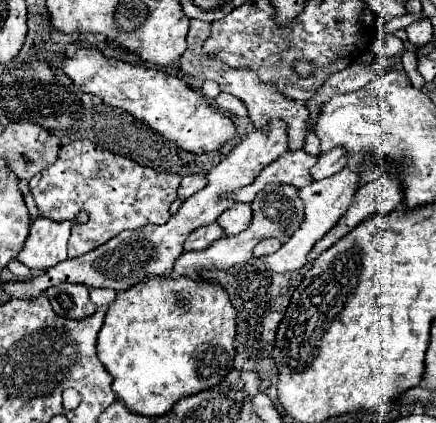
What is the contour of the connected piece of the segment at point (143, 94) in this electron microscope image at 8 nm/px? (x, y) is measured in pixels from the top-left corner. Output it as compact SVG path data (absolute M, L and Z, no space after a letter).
M80 44L76 56L66 60L64 74L82 92L96 94L104 100L104 104L126 110L140 122L146 122L154 132L162 134L164 138L170 138L176 146L188 152L204 154L220 150L228 140L236 136L236 126L232 118L214 110L200 92L192 90L182 80L166 72L108 60L88 44Z

